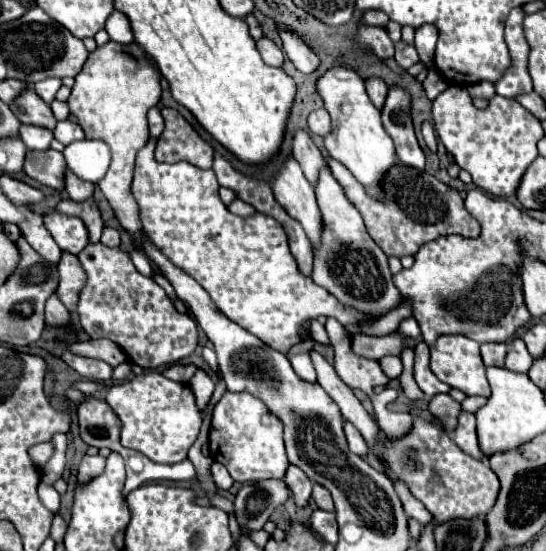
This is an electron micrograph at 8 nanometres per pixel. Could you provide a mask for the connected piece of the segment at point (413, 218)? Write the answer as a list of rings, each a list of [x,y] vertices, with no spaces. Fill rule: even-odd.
[[[329,159],[329,167],[333,171],[333,177],[345,189],[349,201],[361,211],[369,235],[389,257],[391,255],[393,257],[415,255],[421,245],[425,245],[441,235],[457,233],[463,237],[479,237],[479,233],[481,233],[479,223],[465,209],[465,203],[463,203],[459,191],[437,181],[435,177],[431,177],[425,171],[417,171],[417,169],[405,167],[405,165],[393,167],[383,183],[385,201],[377,201],[365,193],[361,183],[339,161]]]

